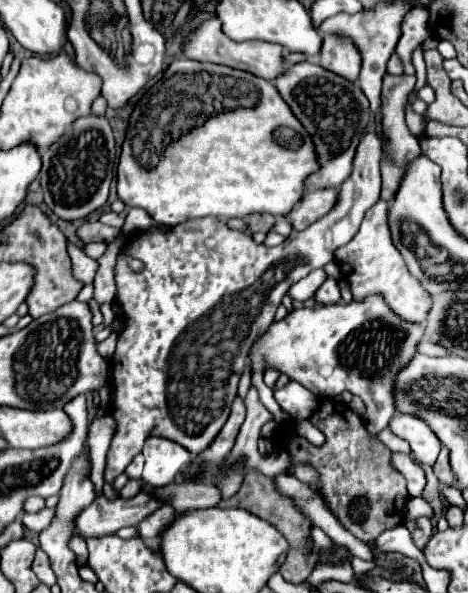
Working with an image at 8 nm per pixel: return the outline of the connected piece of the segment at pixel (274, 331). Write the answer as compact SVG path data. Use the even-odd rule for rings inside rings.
M367 297L361 303L327 305L327 307L295 307L285 319L273 321L269 329L255 339L249 349L251 385L259 393L259 401L275 413L279 425L293 423L293 419L281 411L273 401L273 391L263 383L263 373L275 369L293 381L305 385L311 393L321 397L335 397L349 391L365 403L367 409L367 433L377 437L383 431L393 413L393 377L399 365L409 363L415 355L415 347L423 337L423 325L409 325L389 313L381 297ZM353 333L353 345L351 345Z

